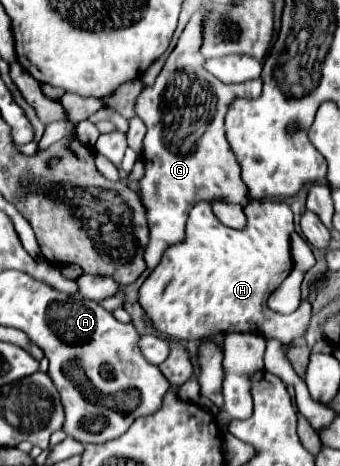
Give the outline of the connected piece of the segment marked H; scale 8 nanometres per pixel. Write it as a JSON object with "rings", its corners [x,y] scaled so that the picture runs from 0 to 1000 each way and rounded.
{"rings":[[[826,429],[741,431],[715,444],[726,468],[721,494],[691,494],[650,481],[621,455],[615,433],[585,433],[556,455],[550,472],[550,511],[532,524],[497,528],[479,541],[468,571],[432,592],[409,618],[409,652],[450,687],[456,704],[479,717],[497,717],[526,730],[597,730],[638,725],[679,712],[762,717],[779,730],[821,730],[832,742],[850,742],[862,730],[903,717],[915,691],[915,648],[891,644],[879,665],[850,678],[809,674],[785,665],[785,635],[850,592],[862,562],[850,545],[850,502],[862,498],[862,455],[850,438]]]}

